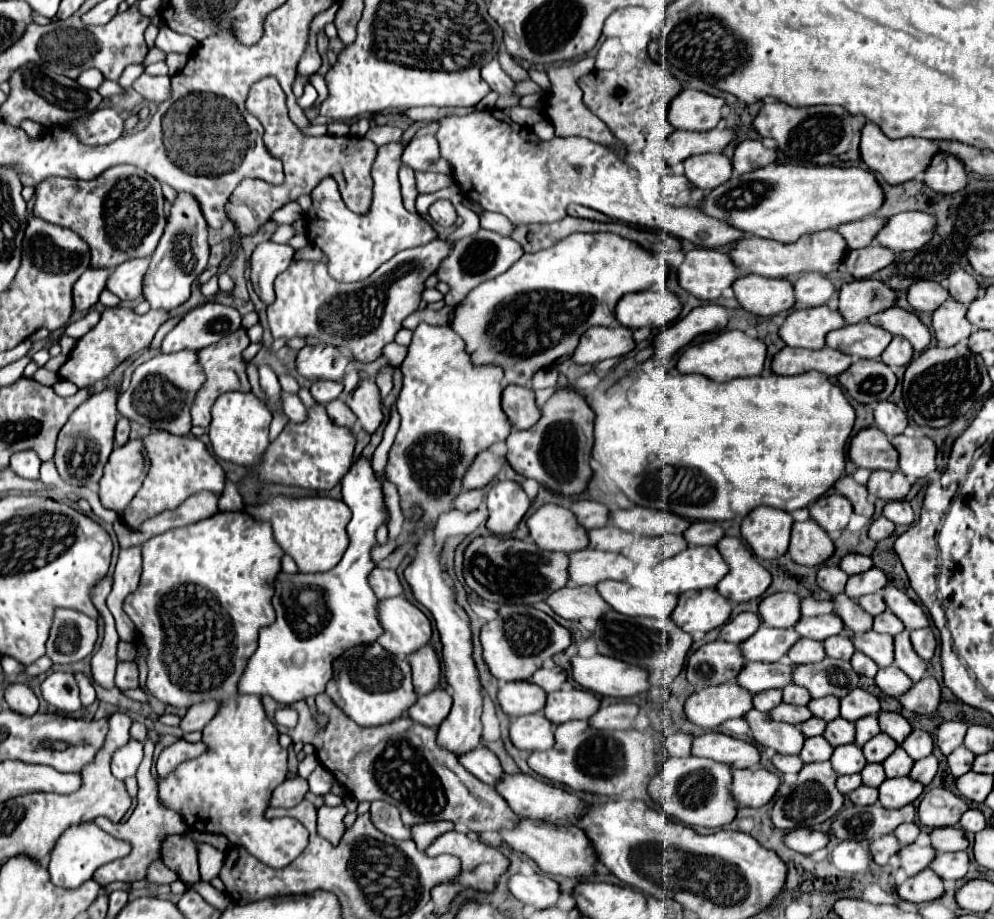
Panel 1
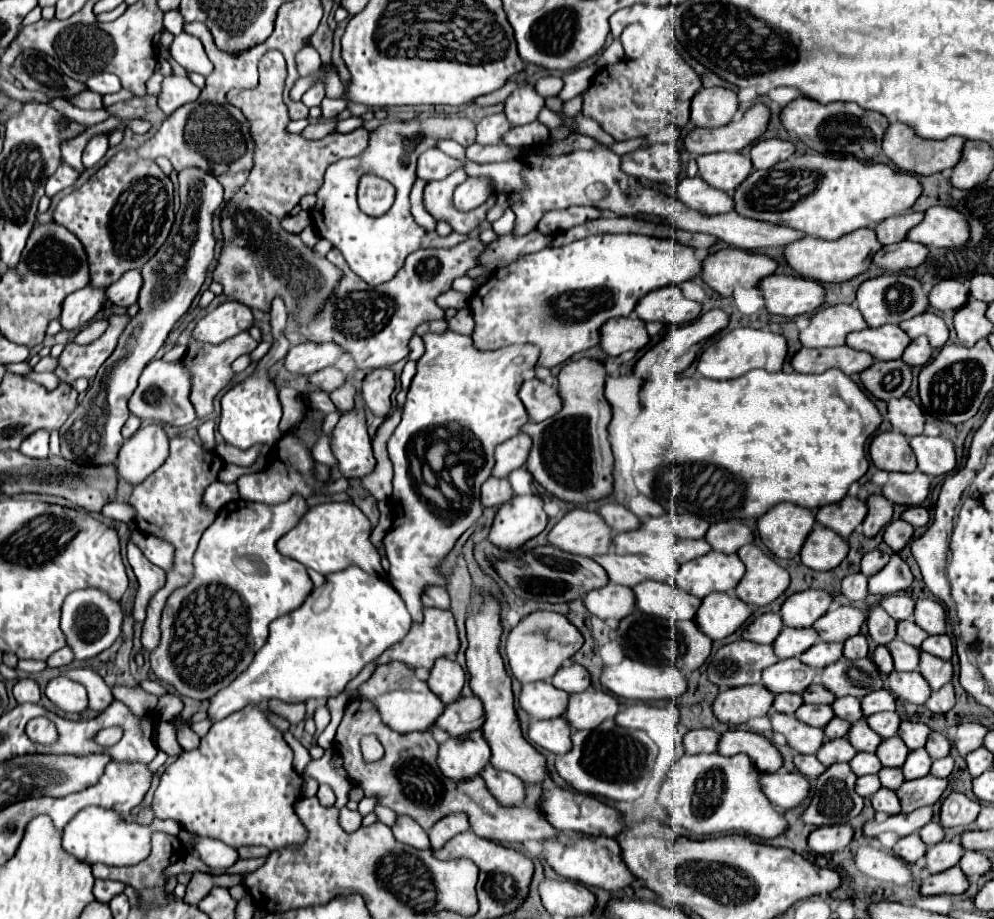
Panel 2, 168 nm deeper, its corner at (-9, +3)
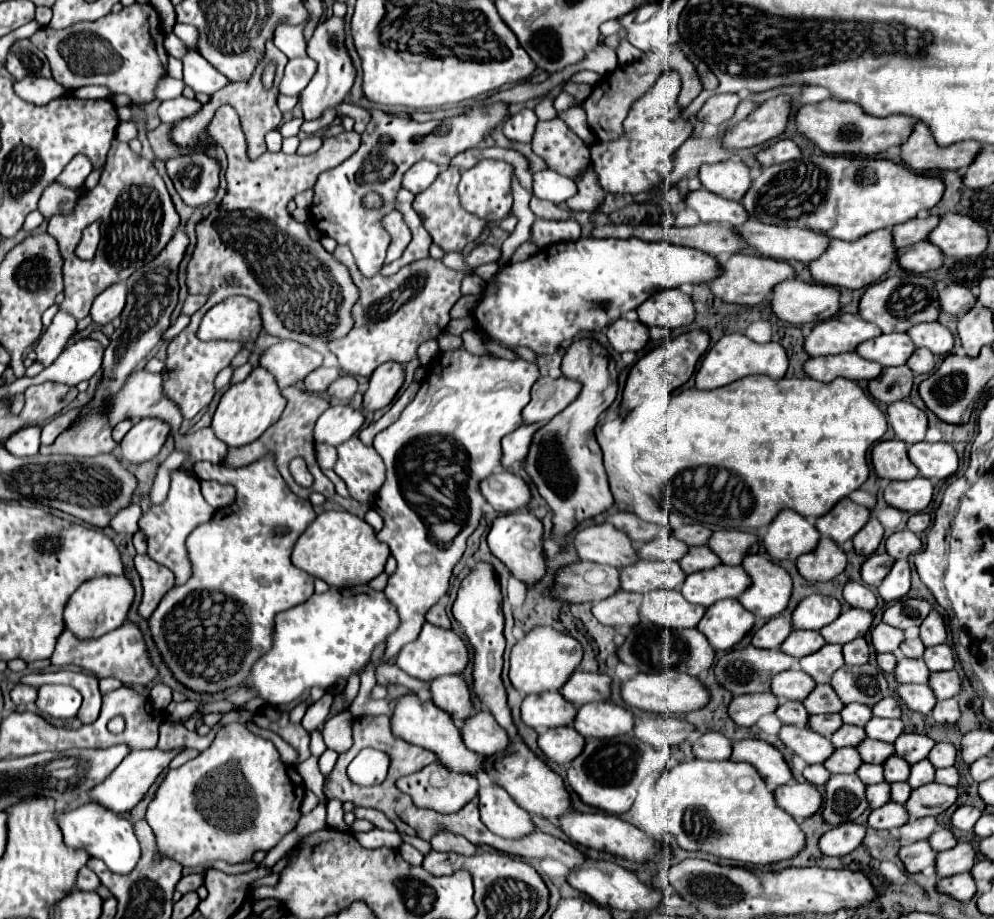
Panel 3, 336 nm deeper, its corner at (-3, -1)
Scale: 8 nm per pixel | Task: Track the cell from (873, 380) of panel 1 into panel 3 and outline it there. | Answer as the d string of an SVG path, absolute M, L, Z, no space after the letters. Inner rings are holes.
M907 366L883 368L881 376L869 382L871 396L885 404L909 398L911 388L913 388L913 372Z

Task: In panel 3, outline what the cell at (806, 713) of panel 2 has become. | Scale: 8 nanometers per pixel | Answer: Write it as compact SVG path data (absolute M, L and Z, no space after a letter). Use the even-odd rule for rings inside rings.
M819 714L819 716L809 718L809 728L827 736L827 738L831 734L835 734L841 726L843 726L843 720L839 714Z

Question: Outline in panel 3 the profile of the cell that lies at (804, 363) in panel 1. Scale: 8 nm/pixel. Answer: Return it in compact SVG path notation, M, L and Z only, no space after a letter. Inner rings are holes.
M857 352L837 354L837 356L819 356L809 358L805 362L805 372L809 378L819 382L833 382L835 378L849 380L873 380L881 374L881 366L877 362L869 362L861 358Z

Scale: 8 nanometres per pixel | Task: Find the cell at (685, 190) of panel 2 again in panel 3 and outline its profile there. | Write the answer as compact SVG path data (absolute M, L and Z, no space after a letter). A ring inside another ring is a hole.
M697 190L687 196L687 206L699 212L701 222L719 222L727 226L741 226L741 222L747 222L749 214L745 214L745 208L737 202L719 198L717 194L711 194L709 190Z

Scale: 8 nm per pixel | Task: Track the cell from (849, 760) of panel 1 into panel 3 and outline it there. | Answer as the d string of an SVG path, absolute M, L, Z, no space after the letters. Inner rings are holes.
M861 764L861 768L857 770L857 776L867 784L879 784L885 780L883 776L883 766L877 766L877 764Z

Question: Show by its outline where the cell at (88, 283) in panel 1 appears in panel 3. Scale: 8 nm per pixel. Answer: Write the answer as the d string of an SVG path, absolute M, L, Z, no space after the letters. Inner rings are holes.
M57 312L51 326L45 330L45 334L39 338L35 346L37 362L41 362L45 368L57 360L57 356L63 352L67 340L75 334L77 320L65 312Z

